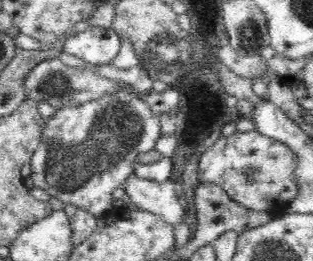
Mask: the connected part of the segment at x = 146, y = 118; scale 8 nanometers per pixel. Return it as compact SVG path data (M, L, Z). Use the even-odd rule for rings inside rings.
M121 89L121 91L117 91L117 93L113 93L113 95L107 95L107 97L104 97L103 95L103 99L99 99L99 101L89 101L89 103L79 105L79 107L63 107L63 109L56 110L56 113L53 116L45 118L42 141L39 143L40 146L33 154L30 162L31 175L29 177L29 185L45 190L51 198L61 200L63 204L88 209L88 211L91 211L99 219L107 219L107 213L113 207L114 199L112 194L116 191L117 187L119 187L119 185L121 186L123 181L134 172L133 163L135 163L137 155L145 153L145 151L155 150L157 141L163 136L160 130L159 117L151 115L150 107L147 107L147 104L144 101L141 101L136 97L136 91L132 91L132 89Z

